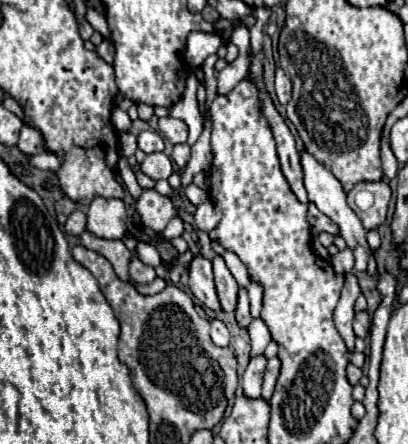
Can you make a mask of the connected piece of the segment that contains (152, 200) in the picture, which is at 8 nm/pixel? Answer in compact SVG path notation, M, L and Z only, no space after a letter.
M145 189L141 199L137 201L137 211L141 215L141 221L145 227L153 229L155 233L161 233L167 223L175 217L173 201L169 197L159 195L155 189Z

